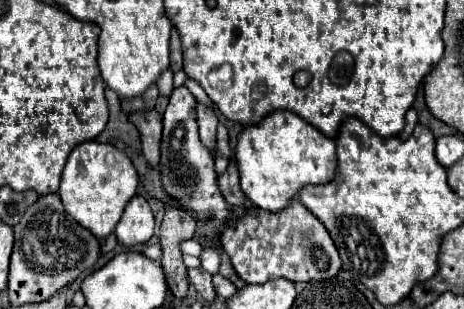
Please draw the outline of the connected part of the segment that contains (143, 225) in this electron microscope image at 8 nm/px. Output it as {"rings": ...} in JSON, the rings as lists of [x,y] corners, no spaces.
{"rings":[[[135,195],[125,207],[123,217],[117,223],[115,235],[119,243],[123,243],[125,247],[133,247],[133,245],[147,243],[153,237],[153,227],[155,221],[149,203],[145,201],[145,197]]]}

